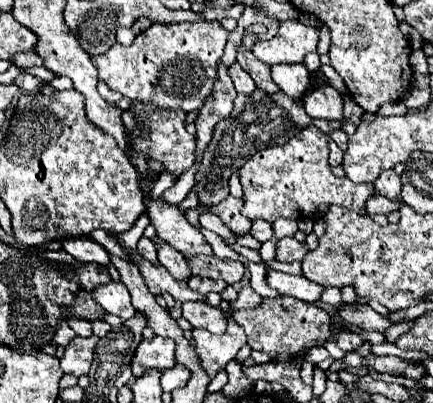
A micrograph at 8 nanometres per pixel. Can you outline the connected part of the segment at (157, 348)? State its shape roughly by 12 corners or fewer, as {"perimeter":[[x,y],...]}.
{"perimeter":[[169,338],[143,339],[131,369],[139,377],[147,369],[171,369],[175,345]]}

